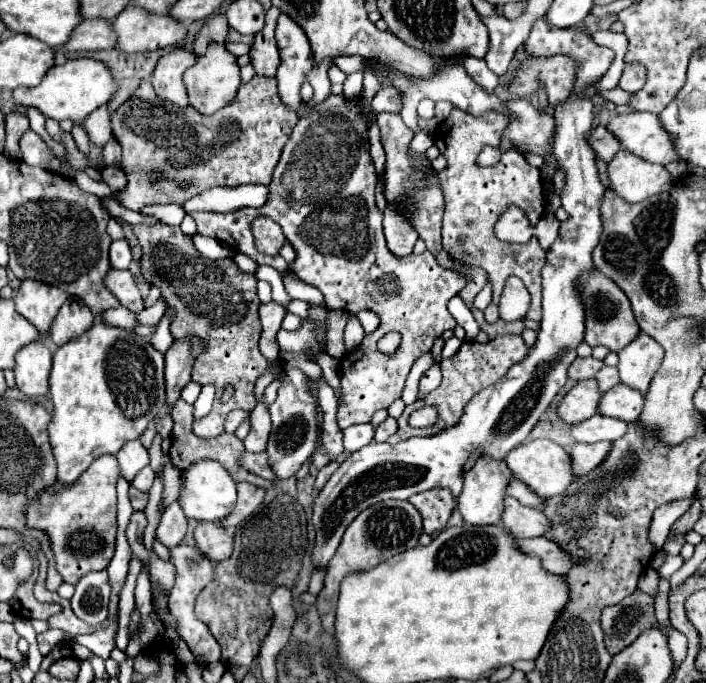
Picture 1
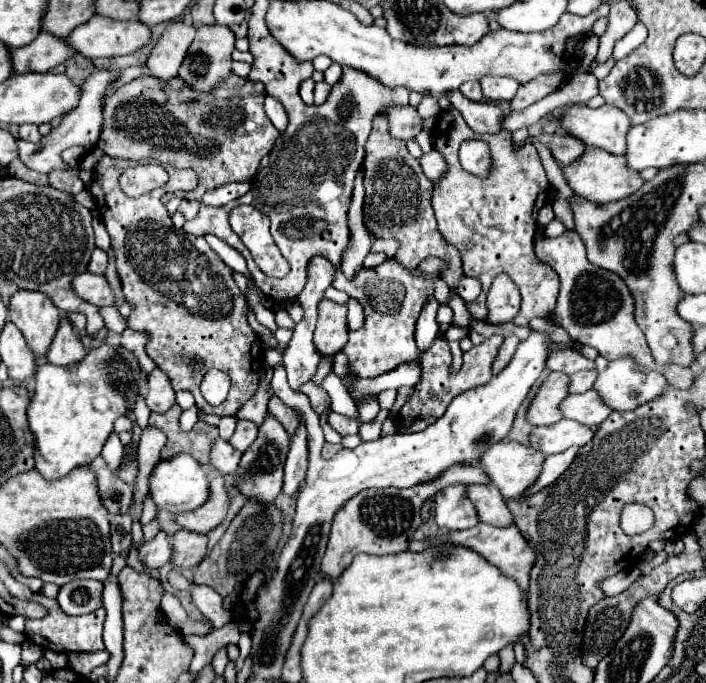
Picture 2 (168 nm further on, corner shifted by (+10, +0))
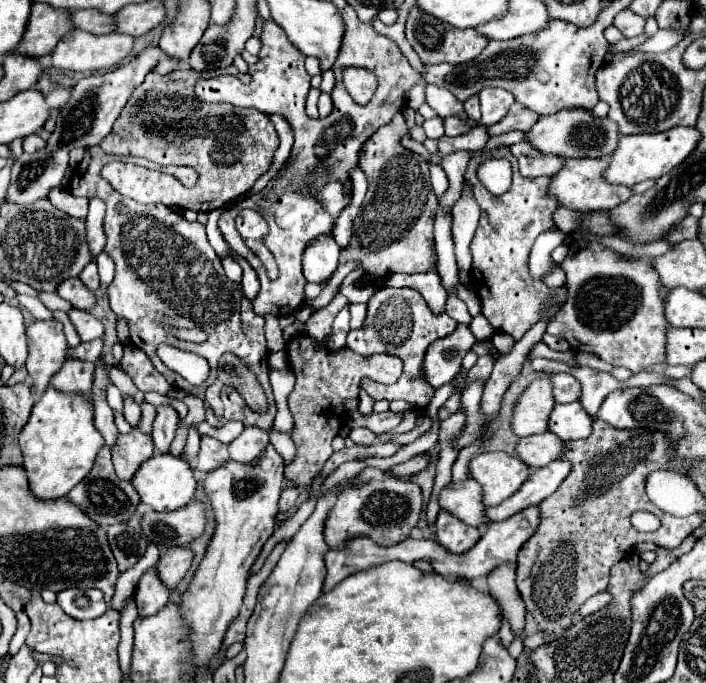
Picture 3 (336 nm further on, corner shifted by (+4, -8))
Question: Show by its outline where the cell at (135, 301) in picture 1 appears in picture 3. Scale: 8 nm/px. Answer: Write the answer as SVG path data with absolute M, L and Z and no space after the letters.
M71 278L71 280L63 280L63 284L59 284L57 294L67 300L73 308L79 310L87 310L95 304L95 296L91 290L87 290L79 278Z

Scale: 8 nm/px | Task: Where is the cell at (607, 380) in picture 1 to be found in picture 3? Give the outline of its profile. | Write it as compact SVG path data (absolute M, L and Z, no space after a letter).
M559 372L559 374L551 374L549 380L553 384L553 396L557 404L569 404L569 402L579 400L581 384L577 378L573 378L571 374Z

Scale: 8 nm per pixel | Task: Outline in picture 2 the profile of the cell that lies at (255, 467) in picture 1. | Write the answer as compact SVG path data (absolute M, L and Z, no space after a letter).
M217 440L211 450L211 464L223 472L223 474L233 474L237 470L237 464L241 460L241 452L237 452L229 442Z

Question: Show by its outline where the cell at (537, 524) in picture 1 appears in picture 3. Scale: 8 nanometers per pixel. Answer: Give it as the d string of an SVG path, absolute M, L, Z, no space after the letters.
M471 478L465 482L447 484L439 494L439 506L441 510L451 512L451 516L469 526L479 528L483 524L489 524L485 506L481 502L481 486L475 484L475 480Z

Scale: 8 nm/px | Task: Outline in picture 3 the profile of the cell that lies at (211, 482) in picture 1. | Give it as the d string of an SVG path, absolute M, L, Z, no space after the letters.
M157 454L153 456L153 460L143 462L143 466L139 466L139 472L135 472L131 484L139 492L141 502L157 512L169 512L189 504L195 498L195 488L197 488L197 480L193 478L193 468L183 458L171 454Z

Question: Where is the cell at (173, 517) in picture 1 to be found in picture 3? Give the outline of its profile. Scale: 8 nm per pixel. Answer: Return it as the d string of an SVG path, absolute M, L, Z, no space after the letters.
M147 570L135 590L135 602L139 616L153 616L169 602L169 590L163 586L163 582L157 576L157 570Z

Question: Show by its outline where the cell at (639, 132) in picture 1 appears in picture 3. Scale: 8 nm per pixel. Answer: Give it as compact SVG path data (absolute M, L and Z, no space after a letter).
M583 108L559 110L555 114L539 116L531 130L525 132L525 142L543 154L561 158L605 158L613 154L617 146L617 124L611 118L599 118Z

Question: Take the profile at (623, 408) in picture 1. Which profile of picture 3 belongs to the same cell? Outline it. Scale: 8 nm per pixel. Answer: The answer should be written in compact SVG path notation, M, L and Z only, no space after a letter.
M579 402L557 404L551 412L549 432L559 436L563 442L587 438L591 434L593 418L583 410Z

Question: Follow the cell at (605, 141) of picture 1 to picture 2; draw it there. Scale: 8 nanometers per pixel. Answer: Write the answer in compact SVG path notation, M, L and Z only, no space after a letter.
M541 134L541 136L535 136L537 140L543 140L555 160L559 162L559 166L569 166L573 160L579 160L581 158L581 152L585 152L585 144L581 144L581 140L577 140L575 136L569 136L569 134Z

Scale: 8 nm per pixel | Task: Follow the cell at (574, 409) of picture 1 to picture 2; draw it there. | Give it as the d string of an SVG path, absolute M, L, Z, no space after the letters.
M551 372L549 378L543 382L541 390L537 392L527 412L527 420L533 426L549 426L559 422L563 418L559 406L567 394L569 394L569 376L561 372Z

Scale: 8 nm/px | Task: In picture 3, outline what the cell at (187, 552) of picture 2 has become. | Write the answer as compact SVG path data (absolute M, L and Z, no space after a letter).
M169 548L161 554L159 562L155 564L155 570L159 572L159 578L163 580L163 584L169 590L173 590L189 570L191 560L193 560L191 548Z

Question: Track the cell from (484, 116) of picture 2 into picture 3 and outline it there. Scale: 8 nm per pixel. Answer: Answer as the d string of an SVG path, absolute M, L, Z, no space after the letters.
M425 84L425 102L437 112L437 116L459 116L461 120L467 120L463 104L455 96L451 96L451 92L447 92L445 88Z

